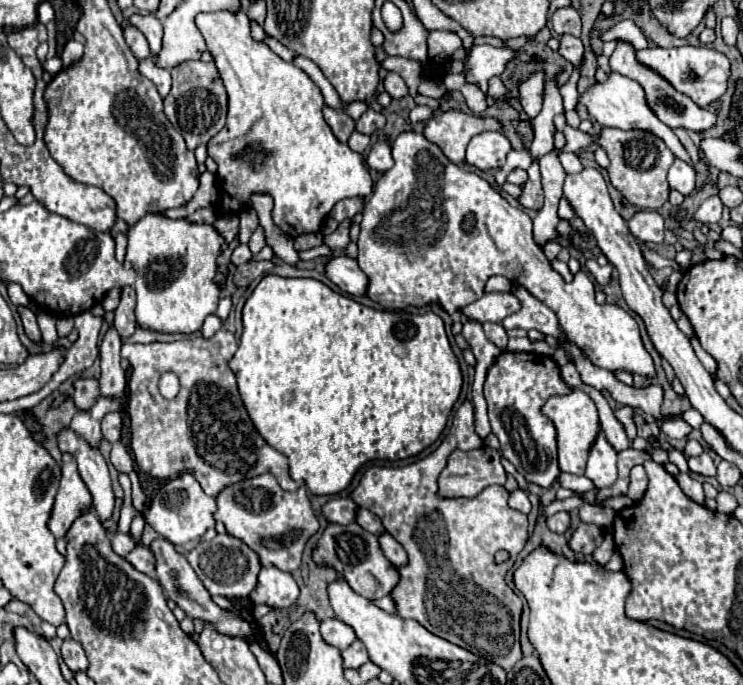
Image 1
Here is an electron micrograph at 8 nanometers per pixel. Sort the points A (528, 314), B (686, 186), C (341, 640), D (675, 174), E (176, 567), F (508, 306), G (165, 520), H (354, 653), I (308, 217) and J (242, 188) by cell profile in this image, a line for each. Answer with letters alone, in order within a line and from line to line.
A
B D
C
E
F
G
H
I J

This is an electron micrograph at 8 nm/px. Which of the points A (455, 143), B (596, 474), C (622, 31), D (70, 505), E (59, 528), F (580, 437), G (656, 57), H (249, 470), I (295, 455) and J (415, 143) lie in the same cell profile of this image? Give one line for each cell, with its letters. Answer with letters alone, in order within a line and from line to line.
A
B
C
D E
F
G
H
I
J

